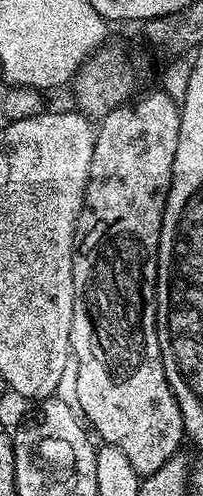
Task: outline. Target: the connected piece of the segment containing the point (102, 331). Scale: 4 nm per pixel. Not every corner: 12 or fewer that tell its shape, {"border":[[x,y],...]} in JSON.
{"border":[[160,91],[96,126],[73,247],[77,409],[147,478],[185,437],[157,244]]}

